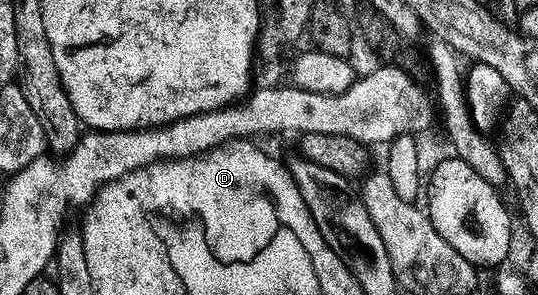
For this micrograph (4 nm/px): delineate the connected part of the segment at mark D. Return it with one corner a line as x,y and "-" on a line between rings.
249,140
233,141
207,154
169,161
169,178
173,178
173,186
177,186
177,190
173,190
173,194
177,194
177,214
191,216
193,212
199,212
205,218
213,216
217,222
215,228
219,250
261,250
271,242
275,228
281,226
281,222
273,222
273,210
277,210
277,194
281,194
281,173
286,167
275,159
268,158
253,144

